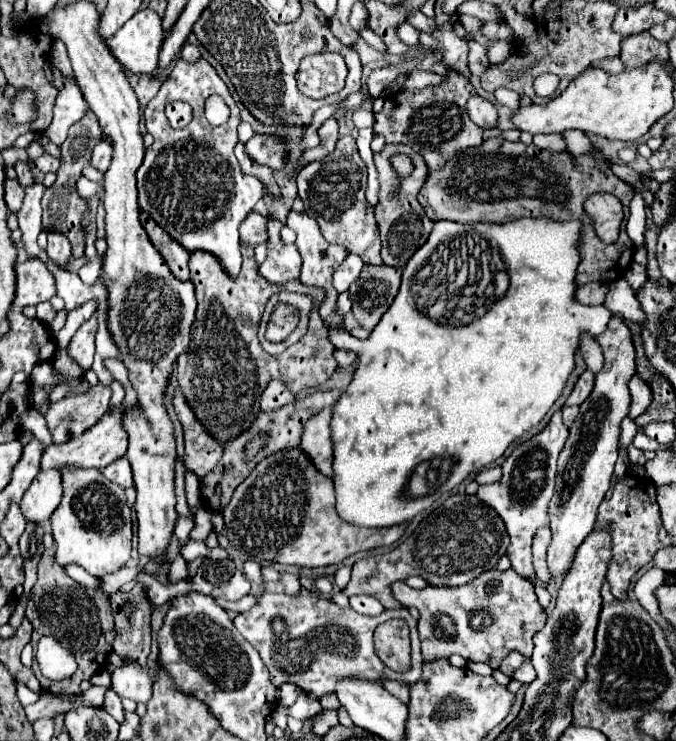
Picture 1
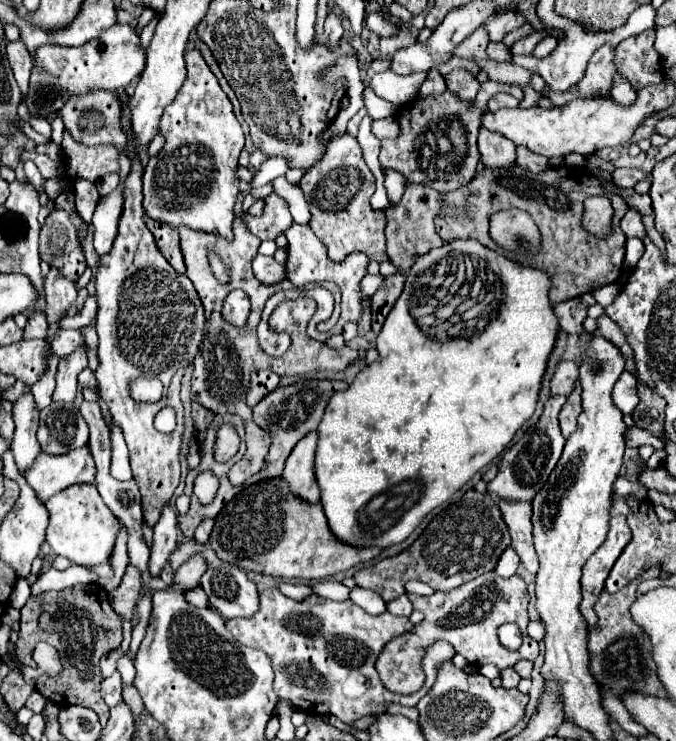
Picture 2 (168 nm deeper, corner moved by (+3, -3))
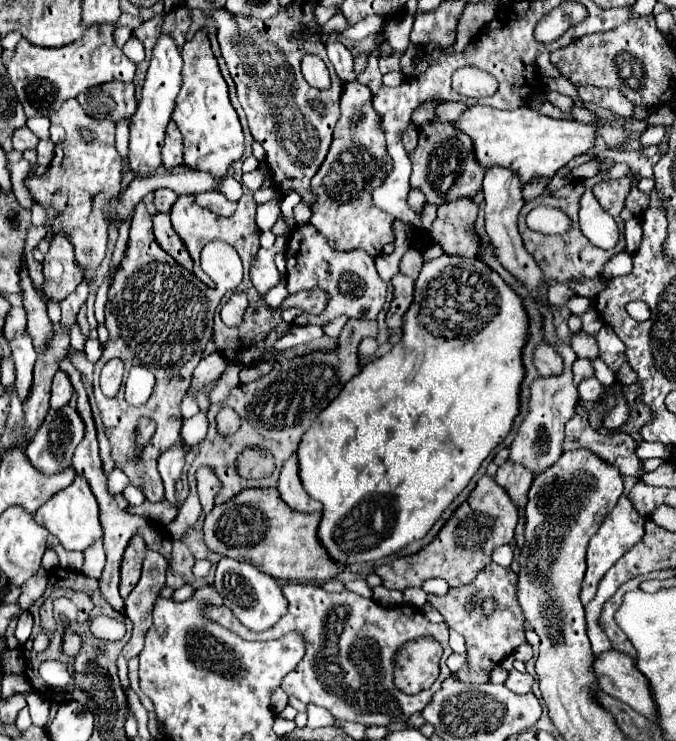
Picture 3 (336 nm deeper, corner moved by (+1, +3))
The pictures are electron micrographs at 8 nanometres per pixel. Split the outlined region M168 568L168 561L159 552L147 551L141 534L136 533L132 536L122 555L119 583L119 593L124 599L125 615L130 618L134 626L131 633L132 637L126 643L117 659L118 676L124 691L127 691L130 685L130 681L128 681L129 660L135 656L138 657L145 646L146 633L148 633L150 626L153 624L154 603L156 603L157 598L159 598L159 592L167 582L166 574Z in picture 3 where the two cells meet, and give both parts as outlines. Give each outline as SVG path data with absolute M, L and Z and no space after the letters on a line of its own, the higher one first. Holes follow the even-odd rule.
M134 534L128 546L126 546L120 565L119 593L123 599L129 596L131 590L133 590L136 584L138 584L138 581L140 581L146 552L147 548L141 534Z
M147 551L145 560L142 565L141 578L136 584L136 587L131 590L129 596L124 599L124 607L126 610L126 616L130 618L134 628L132 629L132 637L122 649L122 653L117 659L118 676L124 691L129 688L130 681L128 681L128 663L131 658L140 655L140 651L145 646L146 633L150 626L153 624L153 610L154 603L156 603L158 594L164 588L166 581L167 569L169 568L168 561L155 551Z

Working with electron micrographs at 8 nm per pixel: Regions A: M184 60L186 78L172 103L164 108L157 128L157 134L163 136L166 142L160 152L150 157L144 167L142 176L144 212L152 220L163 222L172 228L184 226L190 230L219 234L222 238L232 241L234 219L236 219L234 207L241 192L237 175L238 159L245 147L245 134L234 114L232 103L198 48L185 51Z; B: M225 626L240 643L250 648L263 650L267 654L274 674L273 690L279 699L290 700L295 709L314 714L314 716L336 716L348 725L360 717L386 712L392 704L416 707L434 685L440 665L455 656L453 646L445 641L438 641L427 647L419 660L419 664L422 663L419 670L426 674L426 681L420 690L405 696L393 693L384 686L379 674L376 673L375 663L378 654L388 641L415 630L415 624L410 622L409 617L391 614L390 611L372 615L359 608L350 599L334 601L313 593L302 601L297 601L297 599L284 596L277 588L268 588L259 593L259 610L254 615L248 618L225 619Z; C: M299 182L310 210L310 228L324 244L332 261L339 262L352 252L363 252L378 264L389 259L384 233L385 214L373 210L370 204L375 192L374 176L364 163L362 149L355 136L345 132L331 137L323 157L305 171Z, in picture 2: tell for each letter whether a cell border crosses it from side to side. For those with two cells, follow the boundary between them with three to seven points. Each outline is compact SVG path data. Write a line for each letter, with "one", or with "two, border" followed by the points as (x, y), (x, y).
A: one
B: one
C: one

